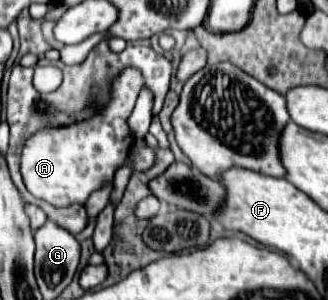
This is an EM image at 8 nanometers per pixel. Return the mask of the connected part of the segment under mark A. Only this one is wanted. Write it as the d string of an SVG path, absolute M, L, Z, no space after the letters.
M127 66L113 80L111 100L99 114L85 122L77 122L77 126L61 126L57 130L39 130L33 134L33 138L25 142L21 154L21 176L25 188L35 198L53 206L71 206L85 204L95 190L111 184L115 172L125 164L133 144L127 118L133 112L141 88L141 70Z

